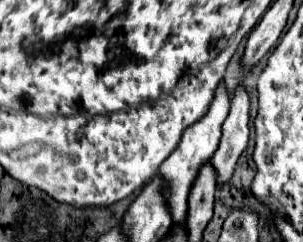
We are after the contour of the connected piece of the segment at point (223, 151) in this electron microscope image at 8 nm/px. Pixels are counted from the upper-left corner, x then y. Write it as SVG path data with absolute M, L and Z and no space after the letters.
M243 86L237 88L235 98L231 102L231 112L223 124L223 136L221 144L211 158L211 166L217 174L217 190L225 186L235 170L237 158L247 148L249 140L249 94L243 90Z

